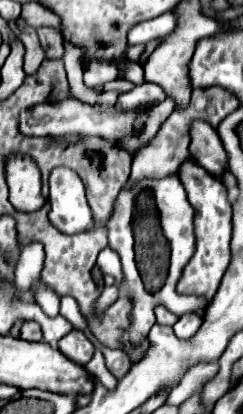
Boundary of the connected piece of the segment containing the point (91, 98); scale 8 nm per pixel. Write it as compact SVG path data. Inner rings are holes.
M64 42L64 48L66 48L66 52L64 52L64 68L66 68L70 92L74 94L74 98L78 98L84 104L100 104L100 106L108 104L108 106L112 106L116 102L116 98L118 98L116 90L102 92L102 94L96 94L92 90L88 90L83 82L82 52L76 46L68 44L68 42Z

